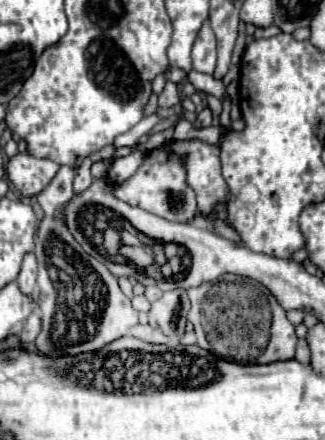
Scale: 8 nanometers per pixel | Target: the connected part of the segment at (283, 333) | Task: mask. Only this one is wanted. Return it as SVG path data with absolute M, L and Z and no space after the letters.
M275 299L269 303L273 313L271 339L267 349L259 357L259 363L273 363L277 359L291 359L295 355L295 343L297 343L295 327L289 323L289 319L285 317L285 309Z

